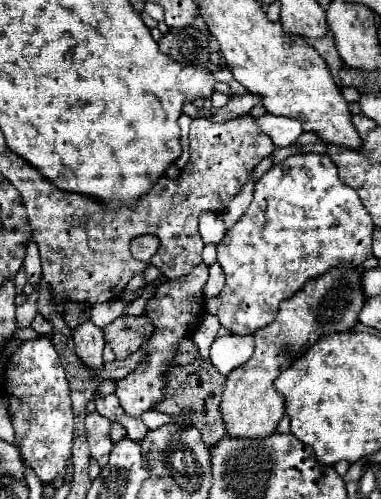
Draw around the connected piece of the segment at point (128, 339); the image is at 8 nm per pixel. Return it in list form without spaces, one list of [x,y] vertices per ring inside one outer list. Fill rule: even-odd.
[[[145,315],[119,317],[103,329],[105,341],[111,345],[117,359],[127,359],[131,353],[135,353],[141,345],[147,343],[153,331],[155,325],[151,323],[151,319],[145,319]]]

